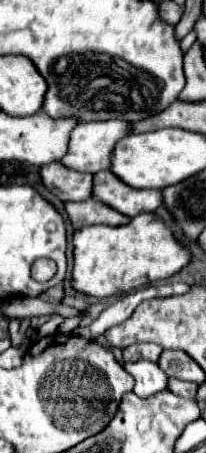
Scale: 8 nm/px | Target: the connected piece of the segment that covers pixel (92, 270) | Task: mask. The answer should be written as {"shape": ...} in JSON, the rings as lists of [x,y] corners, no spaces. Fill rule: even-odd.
{"shape":[[[142,213],[126,225],[96,224],[82,227],[74,233],[74,267],[70,285],[74,291],[88,297],[112,297],[128,293],[142,285],[168,279],[188,265],[190,253],[180,247],[172,231],[154,213]]]}

